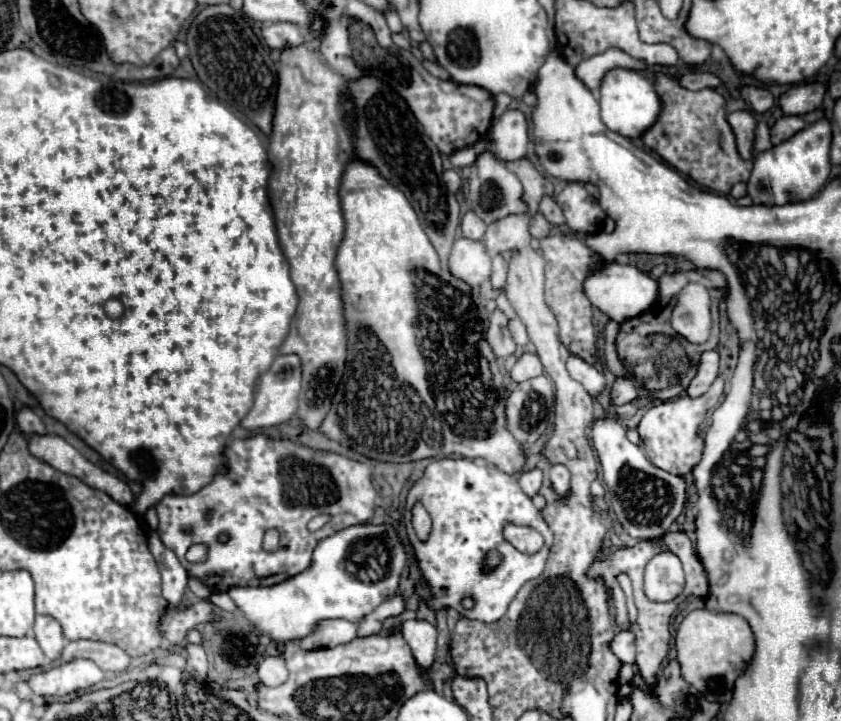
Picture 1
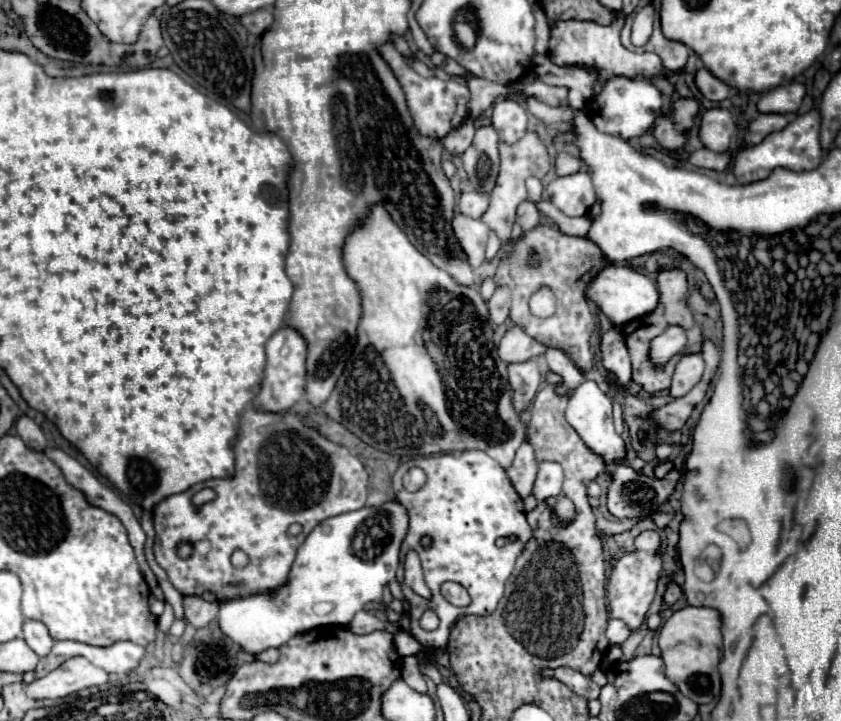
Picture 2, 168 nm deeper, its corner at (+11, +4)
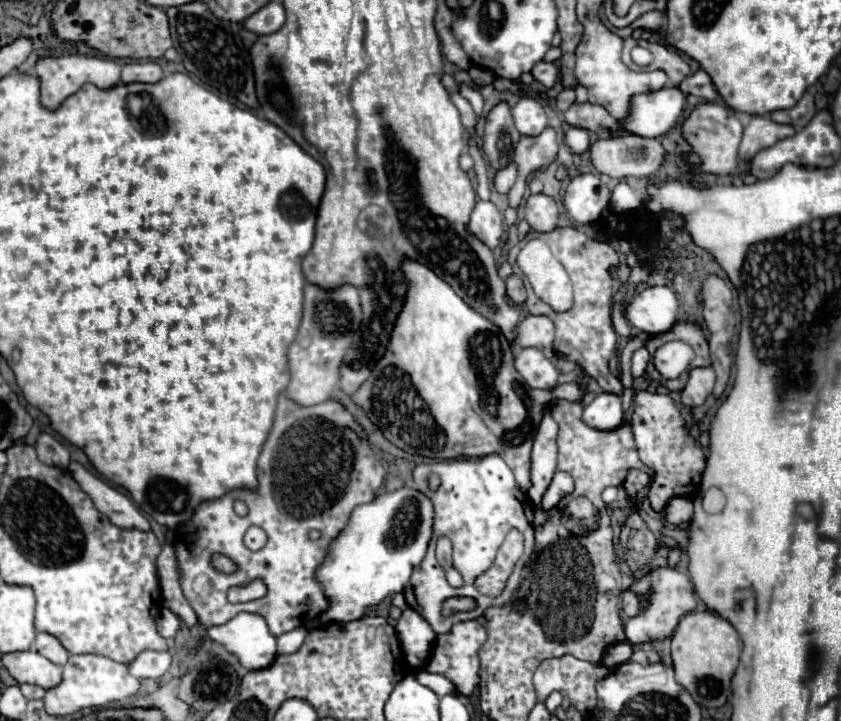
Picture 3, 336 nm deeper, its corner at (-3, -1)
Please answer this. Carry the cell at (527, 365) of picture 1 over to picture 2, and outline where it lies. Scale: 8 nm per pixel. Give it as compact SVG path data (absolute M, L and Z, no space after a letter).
M514 326L510 328L500 346L498 346L498 354L502 358L504 364L516 364L516 362L526 362L526 360L532 360L540 354L546 352L546 346L536 342L534 338L530 338L522 328Z

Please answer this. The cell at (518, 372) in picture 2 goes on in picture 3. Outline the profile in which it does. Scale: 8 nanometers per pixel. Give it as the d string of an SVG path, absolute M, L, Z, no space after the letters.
M536 347L516 349L516 371L534 389L552 389L558 385L558 369L552 359L548 359Z

